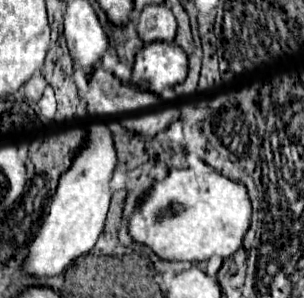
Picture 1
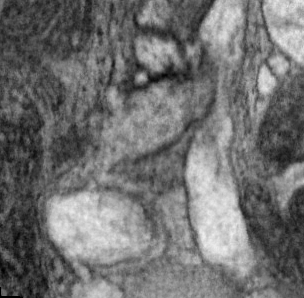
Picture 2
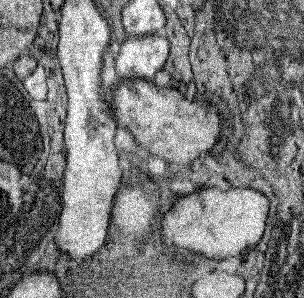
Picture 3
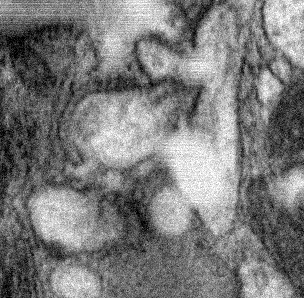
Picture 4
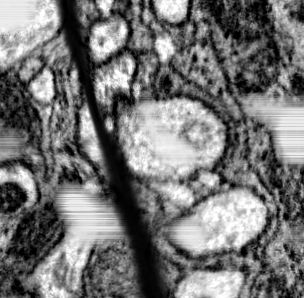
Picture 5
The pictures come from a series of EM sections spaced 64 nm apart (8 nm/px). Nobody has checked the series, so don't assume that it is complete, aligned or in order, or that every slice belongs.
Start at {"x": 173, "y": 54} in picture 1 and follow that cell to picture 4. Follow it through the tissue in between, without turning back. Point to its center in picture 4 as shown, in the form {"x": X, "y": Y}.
{"x": 160, "y": 62}

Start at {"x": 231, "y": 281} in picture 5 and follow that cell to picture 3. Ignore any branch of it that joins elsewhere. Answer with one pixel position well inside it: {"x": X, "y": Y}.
{"x": 216, "y": 289}

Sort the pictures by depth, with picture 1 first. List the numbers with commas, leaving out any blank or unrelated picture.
1, 2, 3, 4, 5

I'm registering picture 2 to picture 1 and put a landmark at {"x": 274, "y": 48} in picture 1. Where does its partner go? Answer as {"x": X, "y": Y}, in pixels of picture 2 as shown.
{"x": 40, "y": 17}

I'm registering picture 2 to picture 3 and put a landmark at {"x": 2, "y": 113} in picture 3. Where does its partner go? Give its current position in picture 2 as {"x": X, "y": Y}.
{"x": 301, "y": 113}

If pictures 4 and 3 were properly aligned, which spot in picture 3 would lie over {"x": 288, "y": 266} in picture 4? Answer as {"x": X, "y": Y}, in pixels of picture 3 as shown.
{"x": 15, "y": 266}

